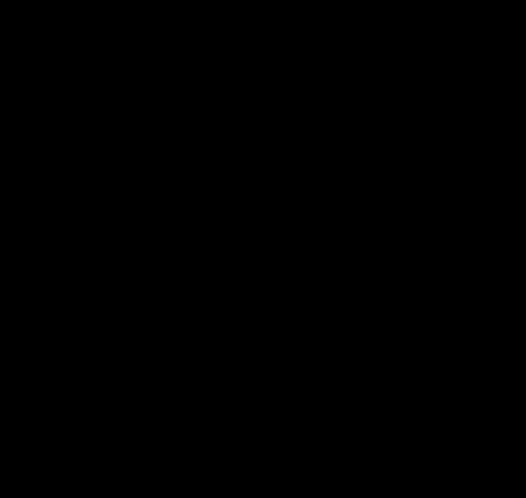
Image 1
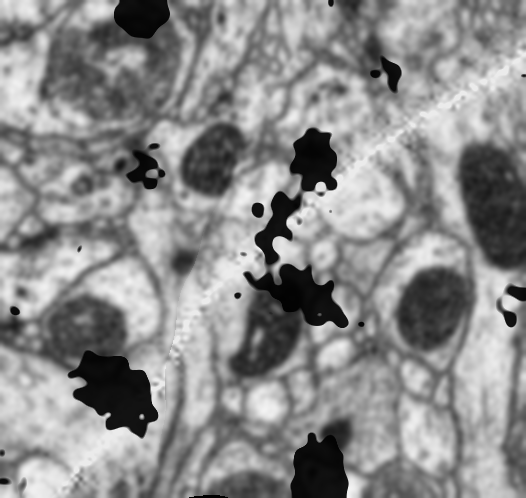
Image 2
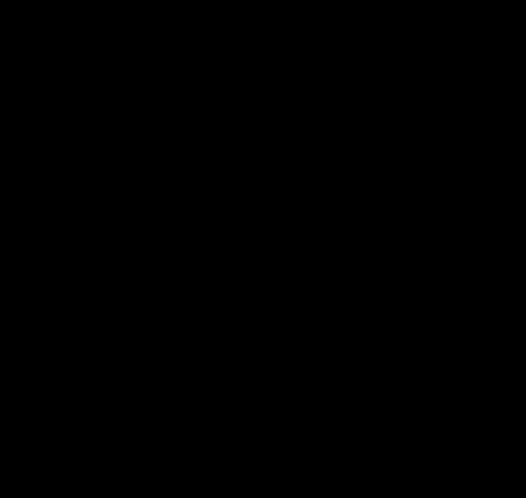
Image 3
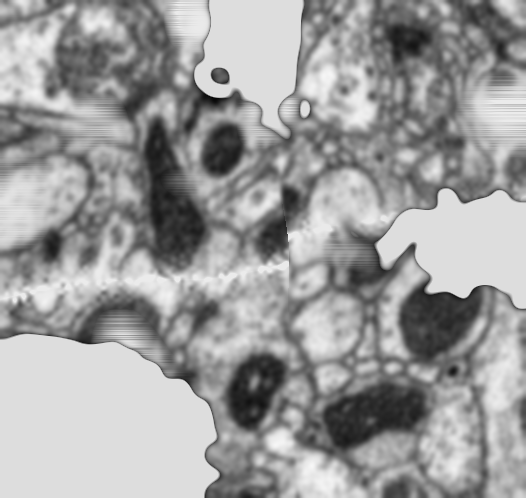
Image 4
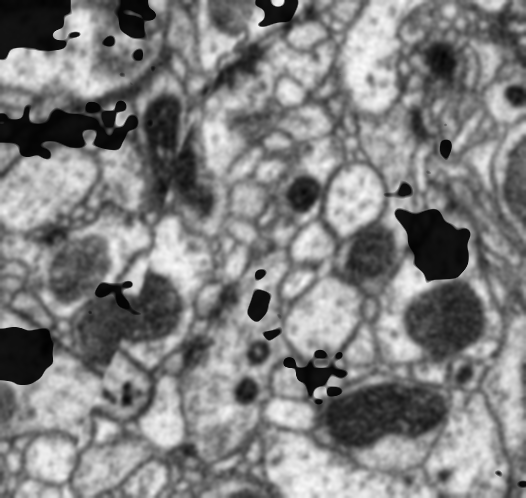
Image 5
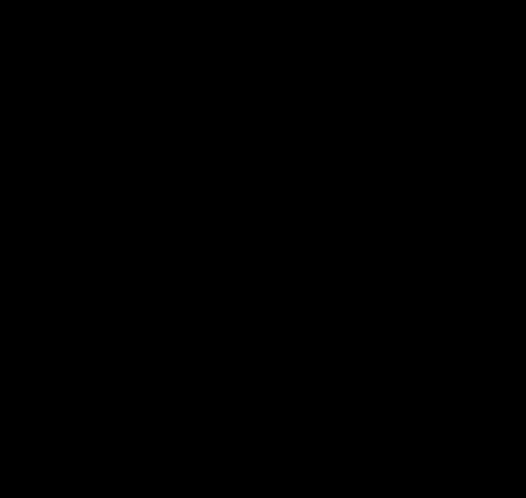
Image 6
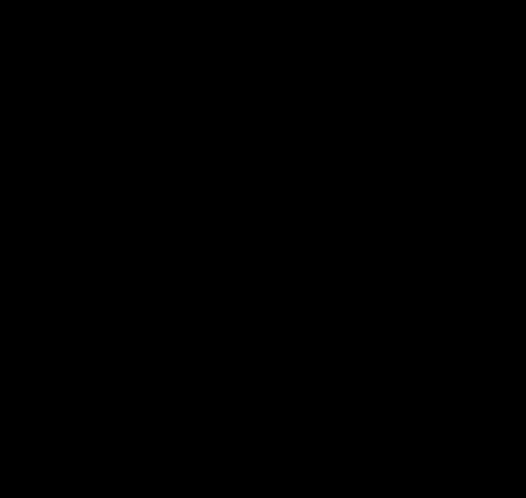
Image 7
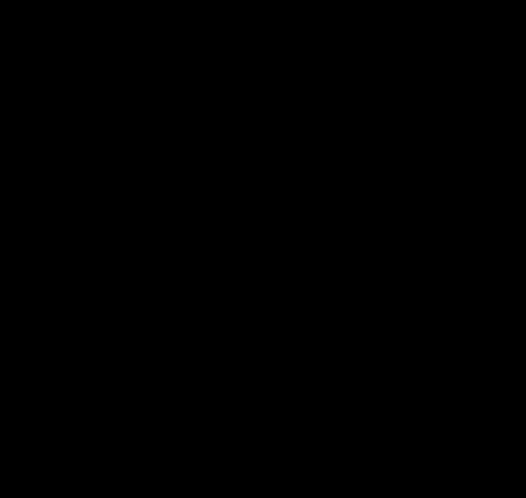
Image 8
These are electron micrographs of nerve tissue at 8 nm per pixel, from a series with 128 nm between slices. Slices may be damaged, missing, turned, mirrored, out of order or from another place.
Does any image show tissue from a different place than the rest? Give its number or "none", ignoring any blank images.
none

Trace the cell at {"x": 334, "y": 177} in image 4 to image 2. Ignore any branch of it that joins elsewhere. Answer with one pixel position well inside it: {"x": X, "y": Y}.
{"x": 361, "y": 196}

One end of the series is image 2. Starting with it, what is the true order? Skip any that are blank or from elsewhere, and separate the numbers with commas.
2, 4, 5

